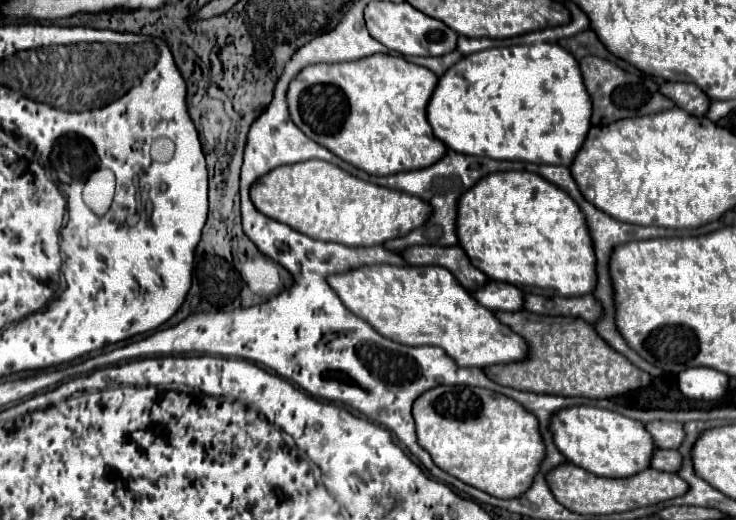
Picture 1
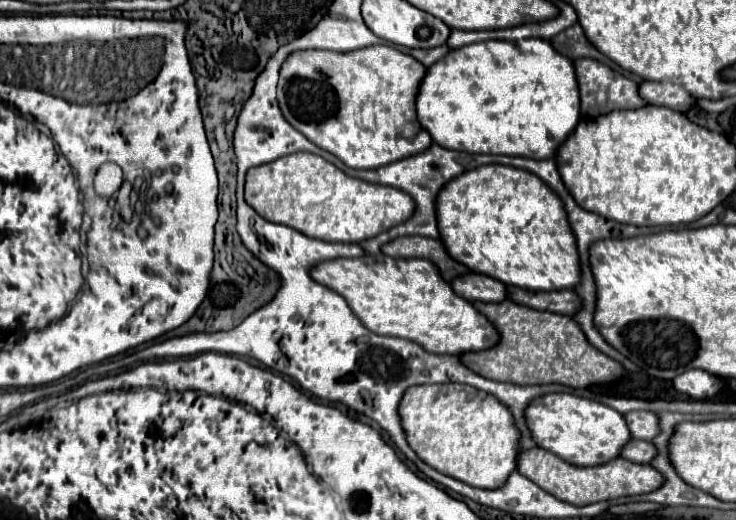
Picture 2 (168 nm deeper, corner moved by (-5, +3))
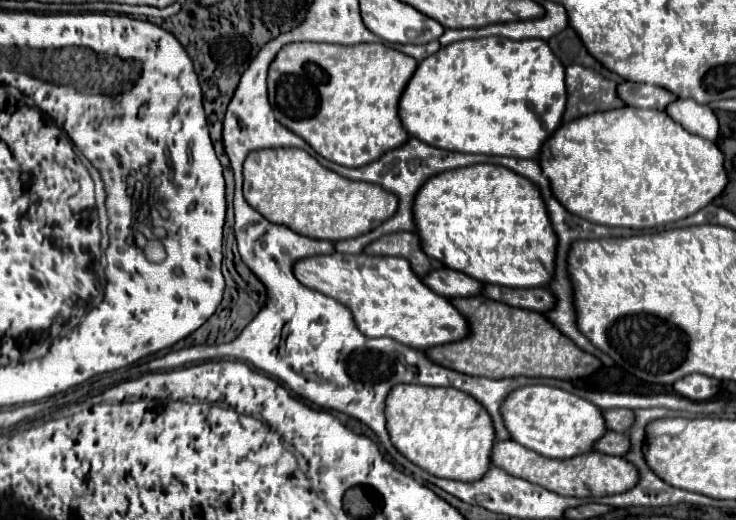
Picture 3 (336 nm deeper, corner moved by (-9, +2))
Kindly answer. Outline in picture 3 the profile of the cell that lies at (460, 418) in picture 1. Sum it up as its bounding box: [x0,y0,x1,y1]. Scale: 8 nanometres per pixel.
[384,384,494,482]

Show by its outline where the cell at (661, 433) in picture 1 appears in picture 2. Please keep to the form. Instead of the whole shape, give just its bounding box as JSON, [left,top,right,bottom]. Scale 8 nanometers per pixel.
[624,411,660,441]

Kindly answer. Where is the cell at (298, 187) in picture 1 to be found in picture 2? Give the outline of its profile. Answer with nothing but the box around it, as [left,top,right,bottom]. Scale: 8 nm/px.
[244,153,416,243]

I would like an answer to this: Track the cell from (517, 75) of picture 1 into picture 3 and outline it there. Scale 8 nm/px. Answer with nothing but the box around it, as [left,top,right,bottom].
[398,38,564,158]

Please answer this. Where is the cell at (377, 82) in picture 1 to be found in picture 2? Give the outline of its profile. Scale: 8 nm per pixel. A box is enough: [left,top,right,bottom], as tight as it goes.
[278,45,432,169]

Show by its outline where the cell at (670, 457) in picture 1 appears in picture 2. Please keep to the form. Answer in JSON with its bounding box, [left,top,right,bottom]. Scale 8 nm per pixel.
[622,439,658,463]

